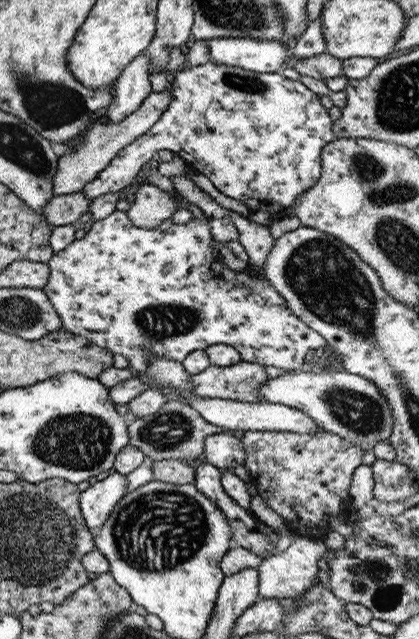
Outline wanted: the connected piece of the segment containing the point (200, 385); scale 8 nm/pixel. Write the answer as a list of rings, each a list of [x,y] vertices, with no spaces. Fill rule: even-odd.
[[[243,360],[229,367],[210,365],[201,373],[190,376],[193,393],[199,397],[247,402],[263,400],[257,388],[269,380],[263,365]]]

